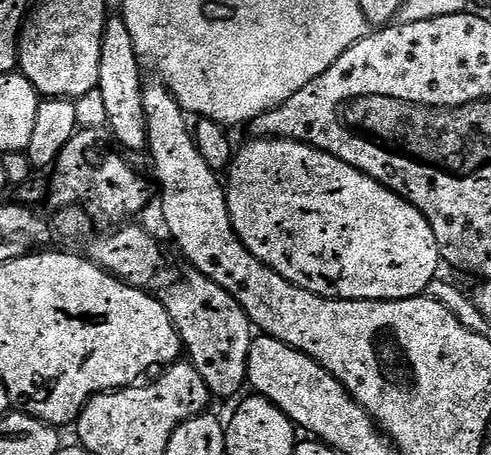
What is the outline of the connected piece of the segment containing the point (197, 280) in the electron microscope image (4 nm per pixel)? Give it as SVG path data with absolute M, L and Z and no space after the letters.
M188 272L181 286L172 286L165 294L162 301L170 320L180 333L183 349L186 351L187 361L202 376L209 395L216 398L232 398L240 389L245 389L248 380L248 357L250 356L250 344L254 337L254 327L246 312L230 296L228 290L223 290L214 280L195 272Z

